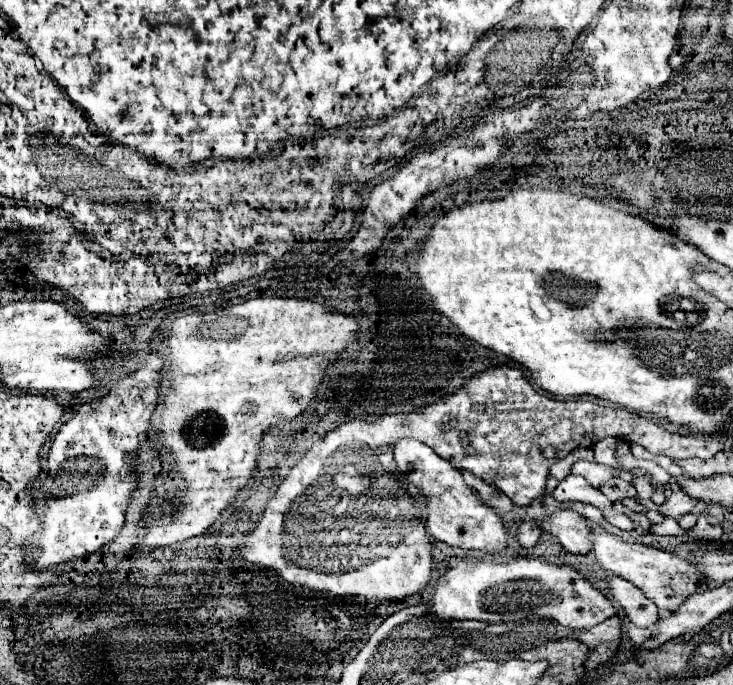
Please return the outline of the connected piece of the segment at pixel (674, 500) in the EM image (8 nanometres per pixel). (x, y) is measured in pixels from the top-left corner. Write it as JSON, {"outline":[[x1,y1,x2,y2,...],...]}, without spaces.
{"outline":[[670,478,670,496,666,498,666,502,660,506,660,514,662,516,670,516,670,518,680,518,686,512,692,512,698,506,698,500,688,496,686,492,682,492,682,488,676,484,676,478]]}

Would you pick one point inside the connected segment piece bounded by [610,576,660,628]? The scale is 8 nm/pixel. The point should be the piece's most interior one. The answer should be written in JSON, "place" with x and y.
{"place":[637,608]}

